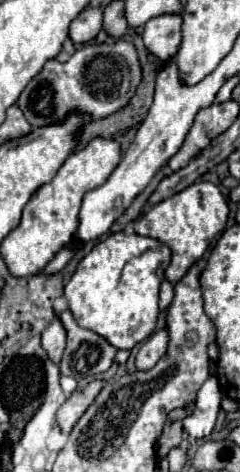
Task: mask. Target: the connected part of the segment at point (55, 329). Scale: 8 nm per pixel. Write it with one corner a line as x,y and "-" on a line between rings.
58,317
48,325
48,329
44,329
42,347
48,353
52,363
60,363
64,347
66,347
66,333
64,333
64,327
62,327

